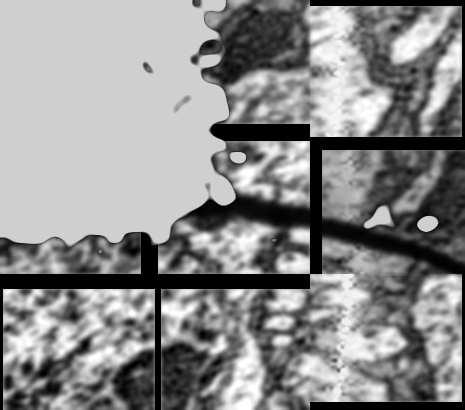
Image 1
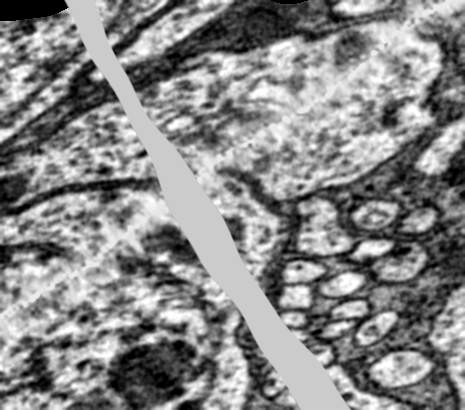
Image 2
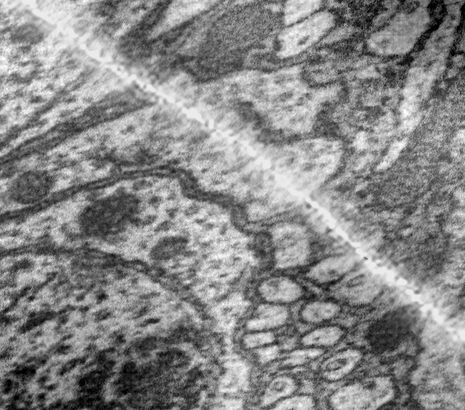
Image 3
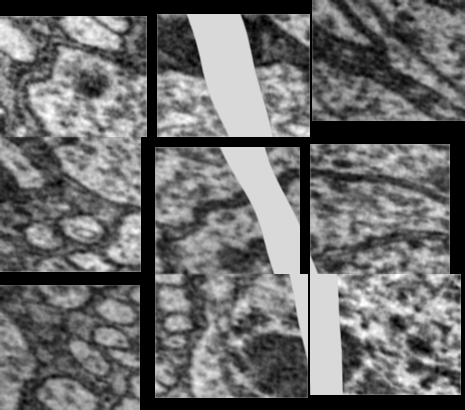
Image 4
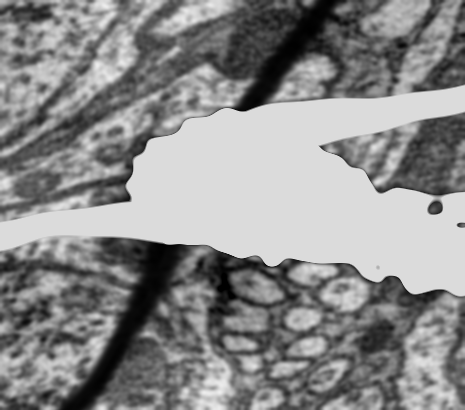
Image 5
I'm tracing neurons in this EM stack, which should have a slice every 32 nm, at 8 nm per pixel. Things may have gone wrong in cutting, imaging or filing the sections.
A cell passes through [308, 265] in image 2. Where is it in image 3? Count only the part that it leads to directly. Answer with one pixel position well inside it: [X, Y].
[277, 290]

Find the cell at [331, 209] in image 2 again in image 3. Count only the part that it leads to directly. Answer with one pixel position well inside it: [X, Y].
[293, 245]

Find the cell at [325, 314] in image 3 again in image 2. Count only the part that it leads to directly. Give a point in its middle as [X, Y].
[348, 282]

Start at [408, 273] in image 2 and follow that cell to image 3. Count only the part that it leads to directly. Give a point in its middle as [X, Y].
[361, 287]

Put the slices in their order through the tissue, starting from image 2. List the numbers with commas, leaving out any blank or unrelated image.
2, 4, 1, 5, 3

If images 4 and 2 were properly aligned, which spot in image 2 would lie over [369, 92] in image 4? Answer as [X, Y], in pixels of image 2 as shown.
[98, 121]

